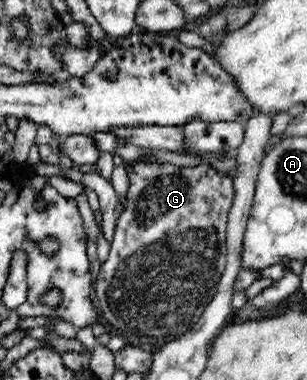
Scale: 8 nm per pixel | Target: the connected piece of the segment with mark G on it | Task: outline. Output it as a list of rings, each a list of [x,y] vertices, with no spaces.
[[[141,159],[124,165],[129,176],[129,193],[123,212],[117,215],[115,231],[110,243],[110,252],[105,263],[99,269],[99,275],[95,281],[95,295],[100,300],[100,309],[106,321],[115,329],[121,329],[125,334],[145,335],[147,337],[168,337],[169,335],[183,335],[189,331],[203,313],[205,307],[217,293],[217,284],[221,280],[226,269],[227,257],[227,223],[228,214],[234,203],[234,183],[233,180],[223,174],[215,172],[207,164],[197,165],[197,167],[177,167],[171,163],[159,163],[159,159]]]

